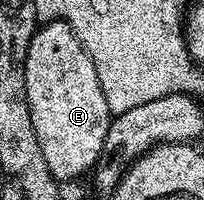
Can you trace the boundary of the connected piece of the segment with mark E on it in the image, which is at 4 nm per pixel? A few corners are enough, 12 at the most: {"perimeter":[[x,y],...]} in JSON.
{"perimeter":[[62,20],[30,39],[26,99],[46,167],[91,174],[114,114]]}

